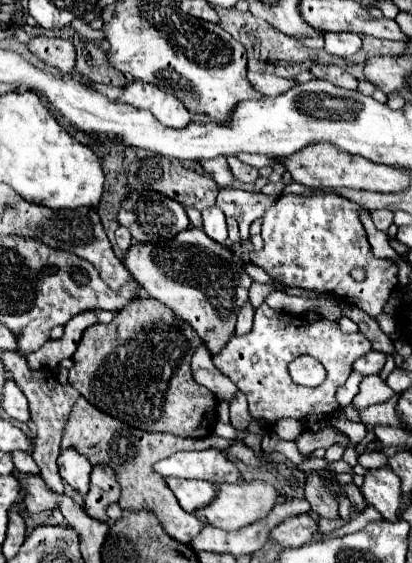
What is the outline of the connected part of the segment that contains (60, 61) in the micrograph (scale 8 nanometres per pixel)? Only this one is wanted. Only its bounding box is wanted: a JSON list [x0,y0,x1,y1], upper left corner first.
[28,37,92,89]

